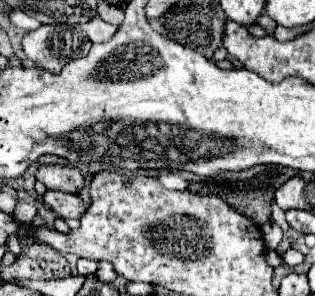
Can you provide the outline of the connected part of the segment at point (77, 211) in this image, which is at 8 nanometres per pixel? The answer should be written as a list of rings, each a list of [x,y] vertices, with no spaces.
[[[47,190],[43,194],[43,202],[57,212],[63,220],[67,218],[81,218],[85,214],[85,206],[77,194],[67,194],[67,192],[55,192]]]

